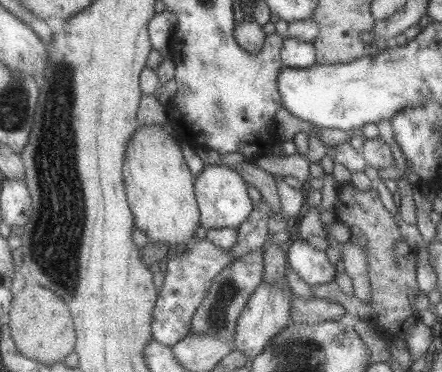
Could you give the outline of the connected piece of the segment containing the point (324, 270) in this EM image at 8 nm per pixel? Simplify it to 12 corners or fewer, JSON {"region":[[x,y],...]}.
{"region":[[295,240],[287,265],[309,286],[336,278],[323,251]]}

